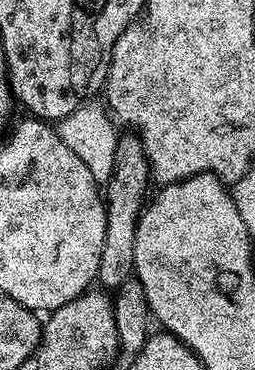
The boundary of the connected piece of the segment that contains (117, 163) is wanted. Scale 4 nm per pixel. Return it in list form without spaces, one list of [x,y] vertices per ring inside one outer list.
[[[134,134],[120,135],[117,142],[117,158],[113,158],[113,174],[105,185],[107,229],[105,242],[101,242],[101,262],[97,266],[97,280],[104,289],[117,290],[121,282],[134,277],[133,250],[137,239],[135,231],[139,216],[149,200],[147,187],[152,187],[152,184],[151,163],[147,160],[142,142]]]

